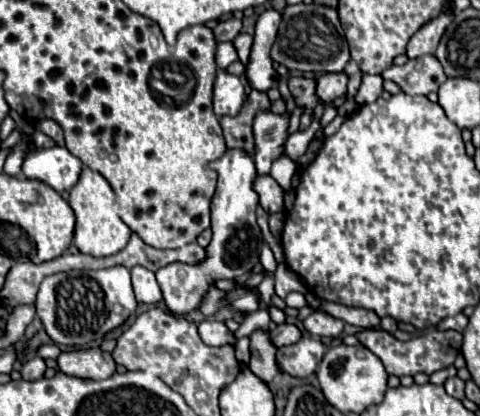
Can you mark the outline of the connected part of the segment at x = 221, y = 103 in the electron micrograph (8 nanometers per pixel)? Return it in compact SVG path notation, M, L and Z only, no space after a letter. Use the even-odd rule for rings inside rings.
M218 70L214 80L214 114L216 116L232 116L240 110L244 102L246 88L242 80L226 70Z

